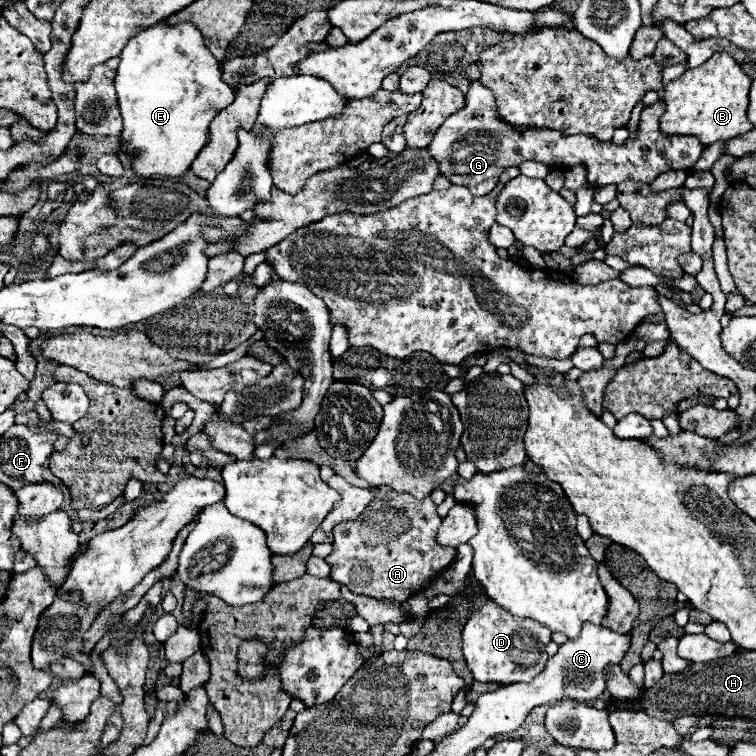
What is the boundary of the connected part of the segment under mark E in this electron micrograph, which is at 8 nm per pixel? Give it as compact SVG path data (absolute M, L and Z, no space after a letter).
M164 21L140 31L122 51L116 93L122 113L122 149L130 155L138 177L184 177L208 143L208 125L216 113L234 101L234 91L222 81L220 63L204 45L192 23L168 27Z

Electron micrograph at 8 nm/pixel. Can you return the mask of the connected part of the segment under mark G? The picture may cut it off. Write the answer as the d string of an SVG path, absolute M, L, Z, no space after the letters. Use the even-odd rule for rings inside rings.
M470 83L464 107L452 113L440 129L434 133L432 143L426 147L436 159L440 175L444 175L454 185L464 185L472 195L488 195L504 169L520 165L524 161L540 161L554 169L570 169L574 165L586 165L588 183L592 187L618 185L626 179L650 185L660 173L672 169L692 171L694 163L700 159L704 145L696 137L664 135L658 127L658 119L664 113L664 101L646 107L640 117L640 129L636 137L630 137L624 147L614 143L600 143L598 139L584 135L564 137L558 131L512 131L506 123L496 119L494 95L480 83ZM456 149L458 149L458 171L456 171Z

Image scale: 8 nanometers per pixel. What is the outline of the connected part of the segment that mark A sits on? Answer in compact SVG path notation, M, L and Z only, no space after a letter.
M378 487L372 493L374 493L374 499L360 519L336 527L332 537L334 551L326 557L326 563L332 569L330 577L346 585L356 595L406 601L414 593L422 591L422 587L428 585L436 575L440 575L440 571L444 571L452 563L452 559L456 557L456 551L448 551L448 547L440 547L436 543L436 531L442 519L438 517L436 505L432 503L430 497L418 501L418 499L412 499L412 495L400 495L390 487Z

